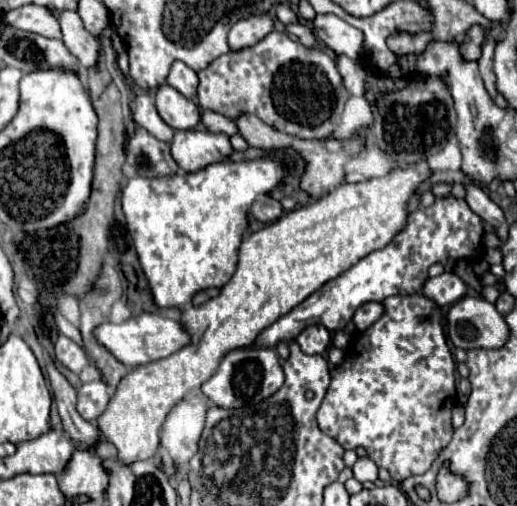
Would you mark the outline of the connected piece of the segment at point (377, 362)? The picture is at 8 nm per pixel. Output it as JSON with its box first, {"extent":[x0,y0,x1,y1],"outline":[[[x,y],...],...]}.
{"extent":[317,295,455,483],"outline":[[[395,295],[395,297],[385,299],[383,305],[385,305],[383,317],[373,327],[369,327],[363,335],[359,333],[351,339],[351,345],[347,347],[347,353],[345,353],[345,361],[331,371],[331,385],[327,389],[327,395],[323,399],[321,409],[317,411],[317,421],[319,421],[321,431],[327,433],[329,437],[333,437],[343,449],[357,449],[359,445],[365,447],[369,457],[377,463],[377,467],[385,467],[391,473],[391,477],[401,483],[403,479],[407,479],[411,475],[425,473],[431,467],[431,463],[435,461],[435,457],[439,455],[439,451],[451,441],[451,435],[453,435],[451,409],[455,405],[455,363],[453,363],[451,351],[445,343],[445,335],[443,335],[443,313],[433,301],[429,301],[423,295],[409,295],[409,297]]]}

